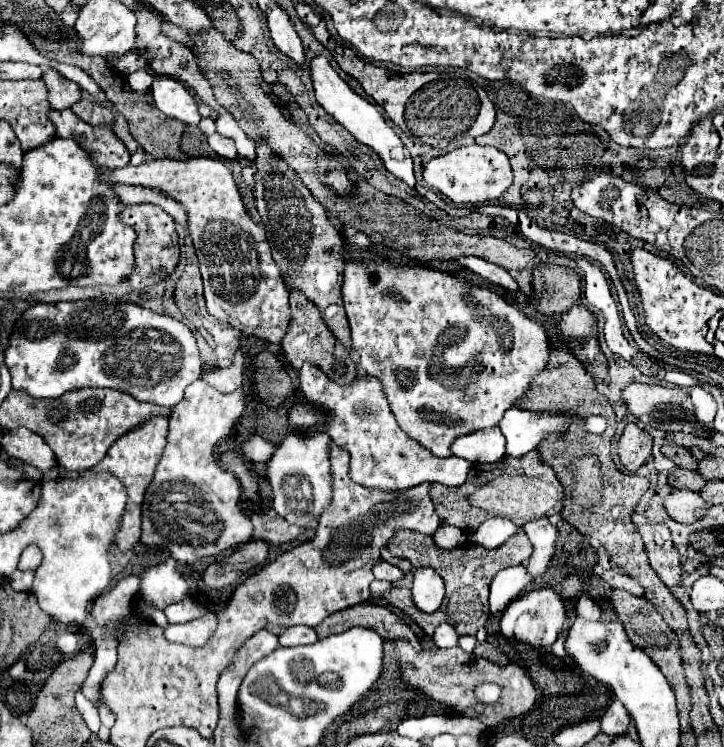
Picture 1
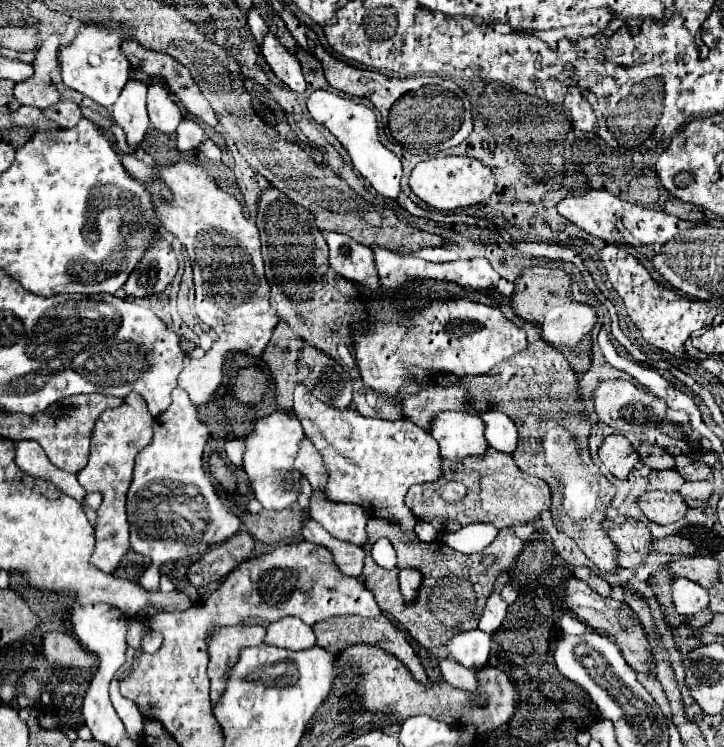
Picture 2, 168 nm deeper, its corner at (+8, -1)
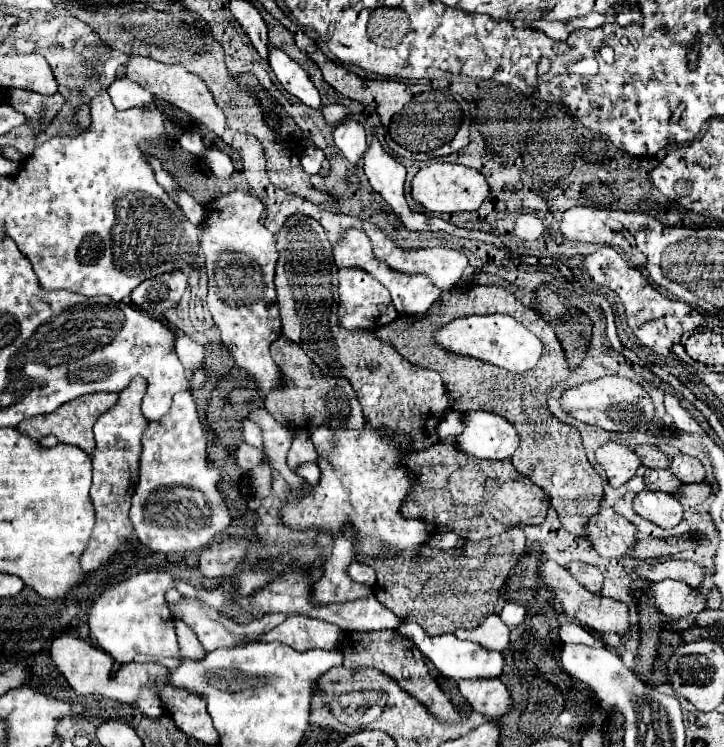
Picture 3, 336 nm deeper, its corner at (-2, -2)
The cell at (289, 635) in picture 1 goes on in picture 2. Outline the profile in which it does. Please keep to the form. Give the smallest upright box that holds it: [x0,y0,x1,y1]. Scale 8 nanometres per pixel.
[264,616,316,650]

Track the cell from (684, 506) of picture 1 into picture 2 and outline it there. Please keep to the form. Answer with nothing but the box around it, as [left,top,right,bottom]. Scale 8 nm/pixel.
[638,490,688,526]

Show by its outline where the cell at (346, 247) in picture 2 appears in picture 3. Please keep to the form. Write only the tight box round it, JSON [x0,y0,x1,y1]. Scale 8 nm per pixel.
[338,267,398,329]

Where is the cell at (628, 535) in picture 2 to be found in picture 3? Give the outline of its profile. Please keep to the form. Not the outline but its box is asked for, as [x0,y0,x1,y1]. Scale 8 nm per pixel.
[588,505,638,557]

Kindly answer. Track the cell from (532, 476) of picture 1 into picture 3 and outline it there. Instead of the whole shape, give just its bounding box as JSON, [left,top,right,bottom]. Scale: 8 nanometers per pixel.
[400,443,550,541]

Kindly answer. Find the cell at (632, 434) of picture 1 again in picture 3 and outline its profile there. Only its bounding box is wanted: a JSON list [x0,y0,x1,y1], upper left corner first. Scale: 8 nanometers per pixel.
[596,443,642,487]

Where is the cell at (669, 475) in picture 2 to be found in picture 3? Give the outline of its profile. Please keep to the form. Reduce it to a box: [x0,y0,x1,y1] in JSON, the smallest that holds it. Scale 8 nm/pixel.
[644,469,682,493]

